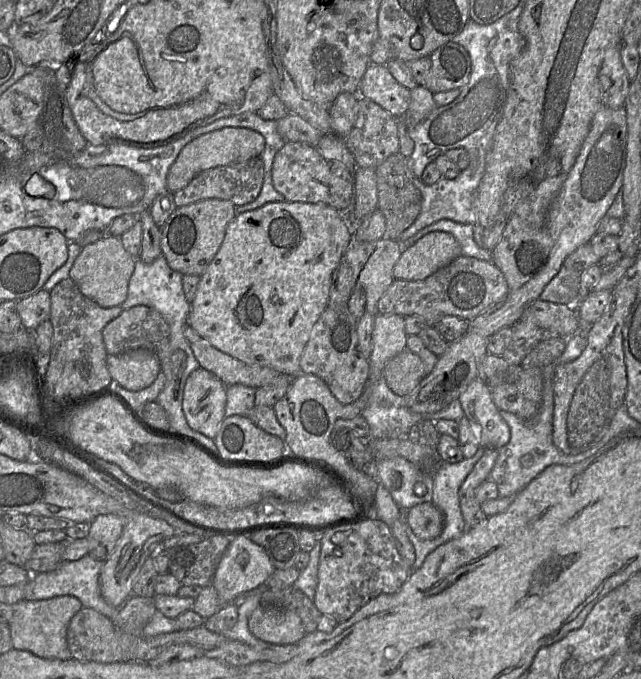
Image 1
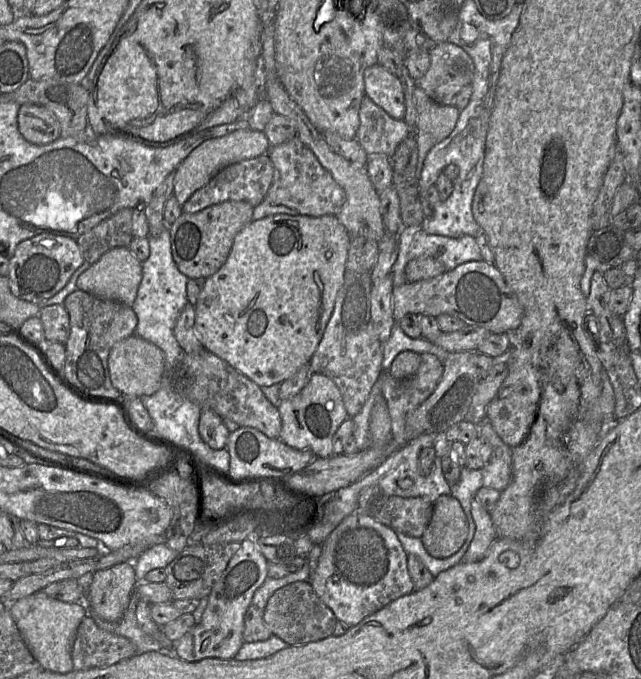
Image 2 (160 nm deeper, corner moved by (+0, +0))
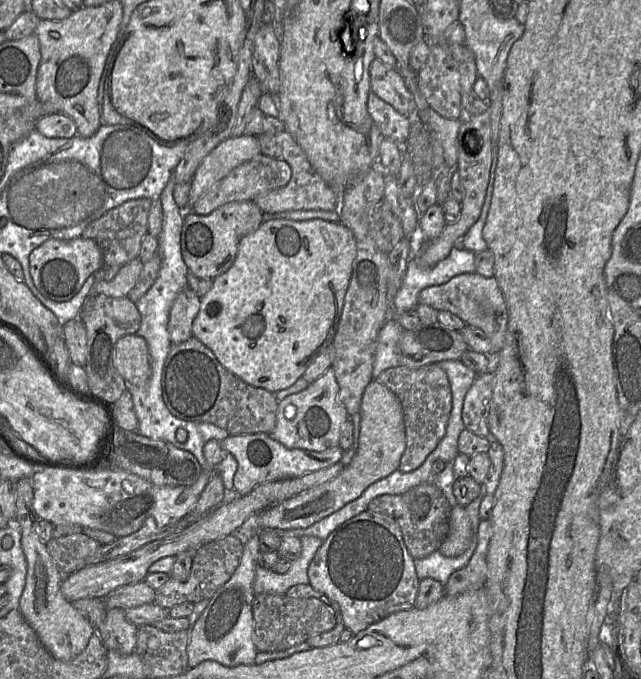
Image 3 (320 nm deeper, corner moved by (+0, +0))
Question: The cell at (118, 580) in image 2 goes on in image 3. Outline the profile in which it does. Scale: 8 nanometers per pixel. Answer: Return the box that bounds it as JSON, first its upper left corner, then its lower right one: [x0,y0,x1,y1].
[97,608,137,655]

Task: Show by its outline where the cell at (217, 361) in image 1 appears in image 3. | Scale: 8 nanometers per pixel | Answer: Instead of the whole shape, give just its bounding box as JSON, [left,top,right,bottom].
[168,287,201,344]

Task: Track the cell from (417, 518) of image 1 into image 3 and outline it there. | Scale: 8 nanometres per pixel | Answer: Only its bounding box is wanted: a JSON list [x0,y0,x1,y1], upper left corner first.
[438,504,472,557]

